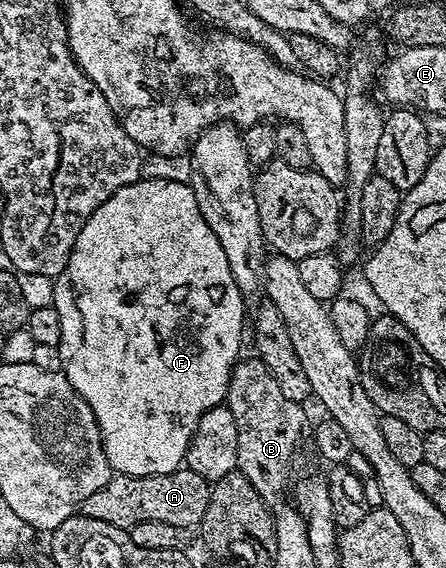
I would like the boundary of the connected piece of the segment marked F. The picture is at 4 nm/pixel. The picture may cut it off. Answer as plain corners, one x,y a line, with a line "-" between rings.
142,178
115,190
115,194
107,198
107,202
103,202
103,206
99,206
99,210
95,210
91,218
85,220
83,230
79,230
75,238
75,246
71,250
67,266
52,284
51,307
59,314
61,330
61,341
55,352
56,355
61,355
60,367
67,382
71,382
71,386
83,397
87,406
91,406
99,422
103,450
114,473
125,476
161,475
171,474
182,467
191,438
199,426
199,418
203,418
207,410
226,403
229,379
233,367
242,355
241,331
244,328
246,331
247,328
247,302
241,296
239,286
235,286
235,278
231,278
231,266
227,266
227,254
223,254
219,238
215,238
203,214
199,214
199,202
195,202
192,187
183,181

